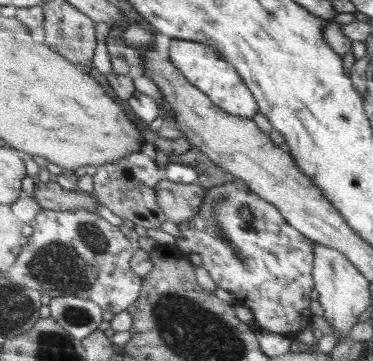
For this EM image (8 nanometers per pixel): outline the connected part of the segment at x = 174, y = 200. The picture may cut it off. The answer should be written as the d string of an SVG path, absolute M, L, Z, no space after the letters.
M160 180L155 187L159 210L167 220L183 224L195 217L204 202L205 188L199 183L183 184Z

